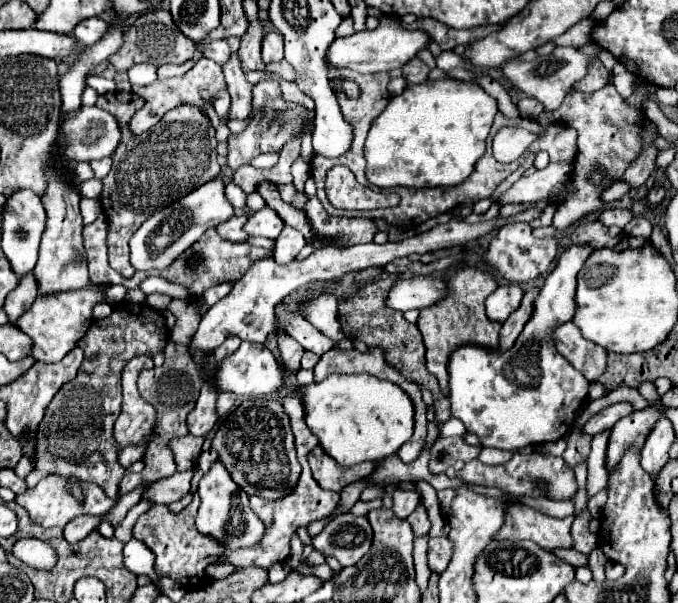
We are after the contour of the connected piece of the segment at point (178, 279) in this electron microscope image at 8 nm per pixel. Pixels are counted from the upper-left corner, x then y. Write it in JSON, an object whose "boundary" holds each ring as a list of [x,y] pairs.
{"boundary":[[[206,229],[206,233],[186,253],[182,253],[168,269],[164,269],[160,273],[156,271],[156,275],[164,277],[172,283],[184,285],[192,297],[198,297],[212,285],[218,285],[218,283],[224,283],[224,281],[230,281],[230,279],[238,279],[240,275],[246,273],[246,269],[258,257],[266,257],[268,253],[270,253],[268,249],[252,247],[248,243],[230,243],[230,241],[218,237],[216,229]]]}

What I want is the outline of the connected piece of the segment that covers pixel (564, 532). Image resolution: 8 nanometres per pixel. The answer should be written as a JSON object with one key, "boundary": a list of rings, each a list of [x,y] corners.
{"boundary":[[[512,503],[506,507],[506,519],[502,531],[496,533],[496,539],[510,539],[510,541],[530,539],[546,551],[558,547],[568,549],[572,547],[570,525],[572,525],[572,517],[556,519],[532,507]]]}

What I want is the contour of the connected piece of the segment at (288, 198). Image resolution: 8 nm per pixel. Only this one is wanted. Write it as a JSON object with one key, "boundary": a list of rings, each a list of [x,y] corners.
{"boundary":[[[290,183],[290,185],[276,185],[278,187],[278,191],[280,191],[280,195],[282,195],[282,199],[286,201],[286,203],[298,203],[298,207],[304,207],[304,203],[306,203],[306,195],[302,195],[302,197],[298,197],[296,195],[296,191],[294,191],[294,185]]]}

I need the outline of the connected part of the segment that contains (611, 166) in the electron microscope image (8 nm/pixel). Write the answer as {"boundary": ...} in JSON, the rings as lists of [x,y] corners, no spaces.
{"boundary":[[[608,83],[606,87],[602,87],[600,91],[594,91],[594,93],[578,93],[578,91],[568,93],[564,103],[560,105],[560,109],[554,111],[554,119],[560,123],[566,123],[578,131],[578,155],[576,155],[574,171],[570,175],[572,183],[576,185],[576,193],[570,195],[564,203],[556,205],[556,215],[554,215],[554,227],[566,229],[574,221],[582,219],[590,211],[596,211],[604,205],[598,199],[602,191],[588,181],[588,173],[594,167],[600,167],[610,177],[620,179],[624,175],[626,167],[632,163],[632,159],[638,157],[638,153],[642,149],[640,129],[642,129],[644,113],[640,109],[628,107],[624,103],[624,99],[618,95],[616,87],[612,83]]]}

